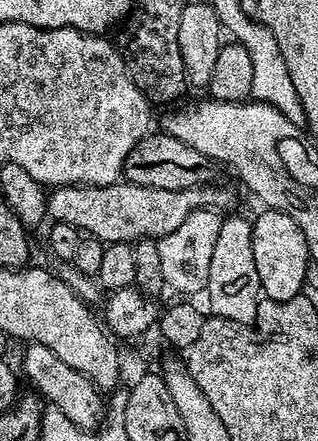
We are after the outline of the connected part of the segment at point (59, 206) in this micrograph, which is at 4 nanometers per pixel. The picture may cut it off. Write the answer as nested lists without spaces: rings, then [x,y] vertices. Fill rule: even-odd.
[[[119,181],[110,185],[66,185],[56,187],[47,194],[47,216],[57,225],[70,225],[81,232],[98,238],[105,244],[114,242],[134,243],[143,239],[159,239],[170,234],[196,209],[228,206],[232,195],[228,191],[218,191],[216,187],[183,189],[182,191],[162,191],[161,188],[142,187]]]

